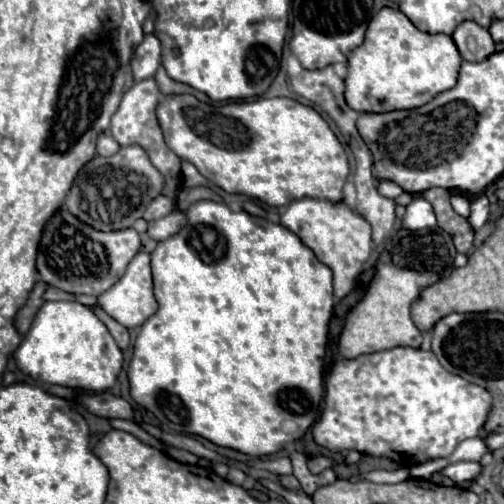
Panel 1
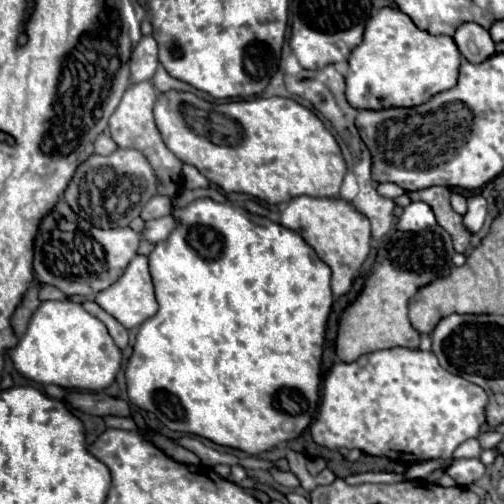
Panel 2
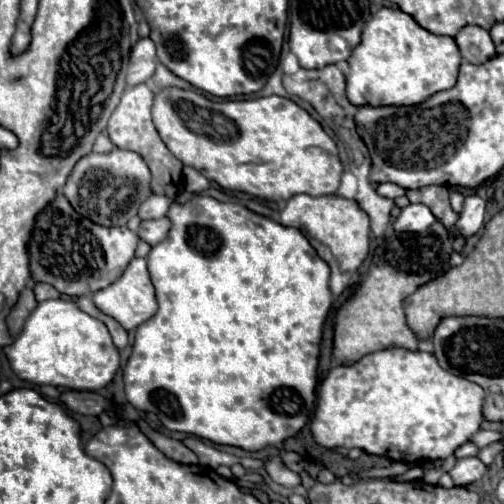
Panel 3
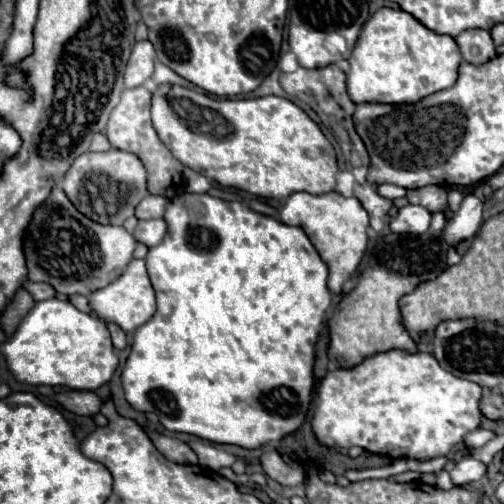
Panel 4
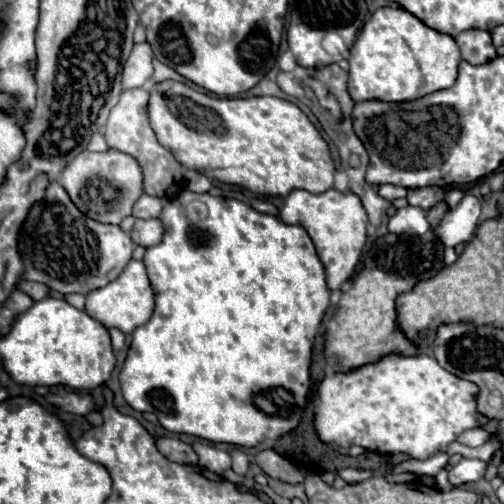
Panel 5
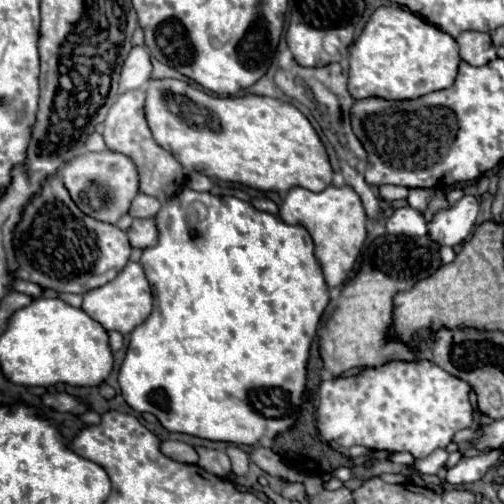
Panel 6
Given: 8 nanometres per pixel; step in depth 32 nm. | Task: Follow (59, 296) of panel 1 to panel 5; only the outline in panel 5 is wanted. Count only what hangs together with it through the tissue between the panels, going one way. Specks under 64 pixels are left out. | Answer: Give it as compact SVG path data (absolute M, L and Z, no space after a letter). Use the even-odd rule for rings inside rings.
M18 280L16 288L18 288L18 290L22 290L22 292L26 292L26 294L28 294L32 300L42 300L42 298L46 298L46 296L48 296L48 286L38 284L38 282Z

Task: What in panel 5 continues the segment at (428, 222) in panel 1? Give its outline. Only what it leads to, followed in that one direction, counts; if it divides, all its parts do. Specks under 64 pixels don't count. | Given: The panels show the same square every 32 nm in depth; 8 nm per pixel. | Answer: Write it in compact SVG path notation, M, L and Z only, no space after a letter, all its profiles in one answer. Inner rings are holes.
M406 206L396 210L396 214L388 220L388 230L392 234L408 234L408 236L422 236L430 228L426 220L426 212L422 208Z

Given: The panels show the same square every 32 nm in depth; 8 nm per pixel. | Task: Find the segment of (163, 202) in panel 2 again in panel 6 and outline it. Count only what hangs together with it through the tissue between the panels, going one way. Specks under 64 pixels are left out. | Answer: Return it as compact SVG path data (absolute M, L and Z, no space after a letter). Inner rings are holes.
M138 194L136 200L132 200L132 208L128 210L128 214L132 218L154 218L160 210L160 202L152 196L146 196L146 194Z

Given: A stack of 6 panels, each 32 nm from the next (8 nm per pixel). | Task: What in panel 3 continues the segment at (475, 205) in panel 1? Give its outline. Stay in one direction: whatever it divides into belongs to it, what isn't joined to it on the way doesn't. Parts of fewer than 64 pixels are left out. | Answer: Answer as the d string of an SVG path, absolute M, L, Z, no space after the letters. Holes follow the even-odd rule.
M476 194L466 196L464 206L458 214L458 220L454 224L454 232L450 236L464 236L464 238L474 236L480 230L480 226L484 224L484 206L486 202L480 196Z

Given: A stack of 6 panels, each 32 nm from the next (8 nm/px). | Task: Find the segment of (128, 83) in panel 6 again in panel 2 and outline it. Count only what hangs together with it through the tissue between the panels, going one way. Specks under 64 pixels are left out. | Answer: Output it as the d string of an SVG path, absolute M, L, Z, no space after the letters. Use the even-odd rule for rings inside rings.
M144 36L132 50L130 58L130 84L150 80L158 66L158 46L152 36Z

